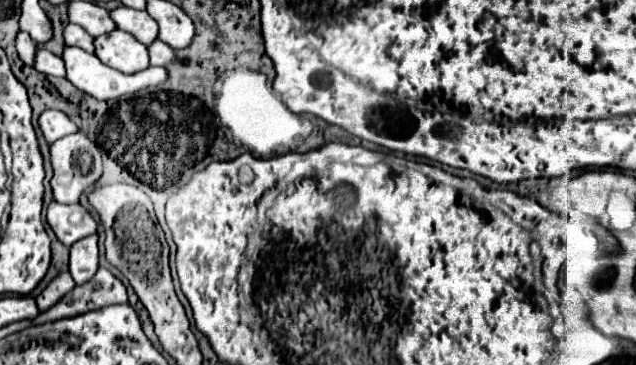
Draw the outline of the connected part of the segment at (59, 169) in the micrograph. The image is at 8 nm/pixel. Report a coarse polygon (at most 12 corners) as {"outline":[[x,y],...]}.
{"outline":[[74,133],[50,143],[52,195],[78,203],[102,175],[100,149]]}

